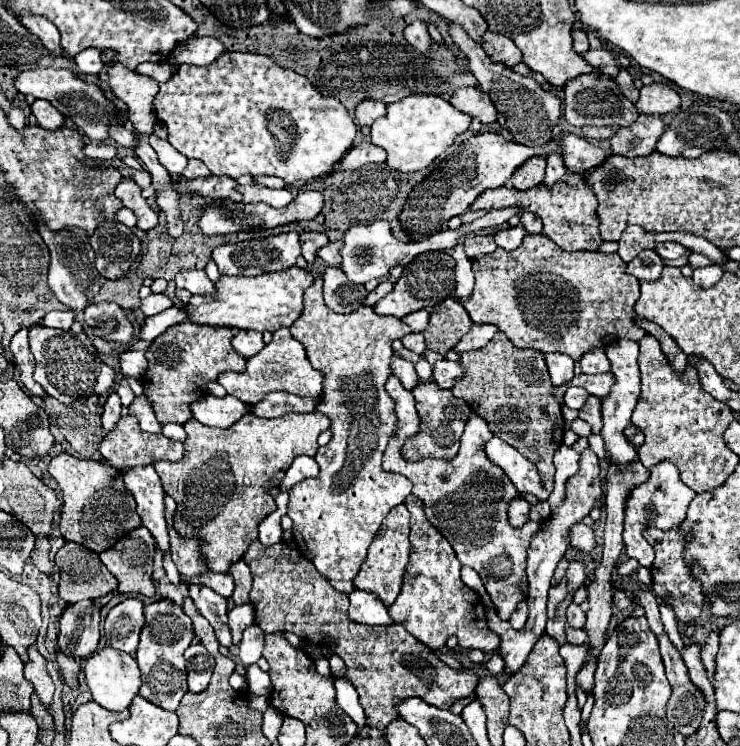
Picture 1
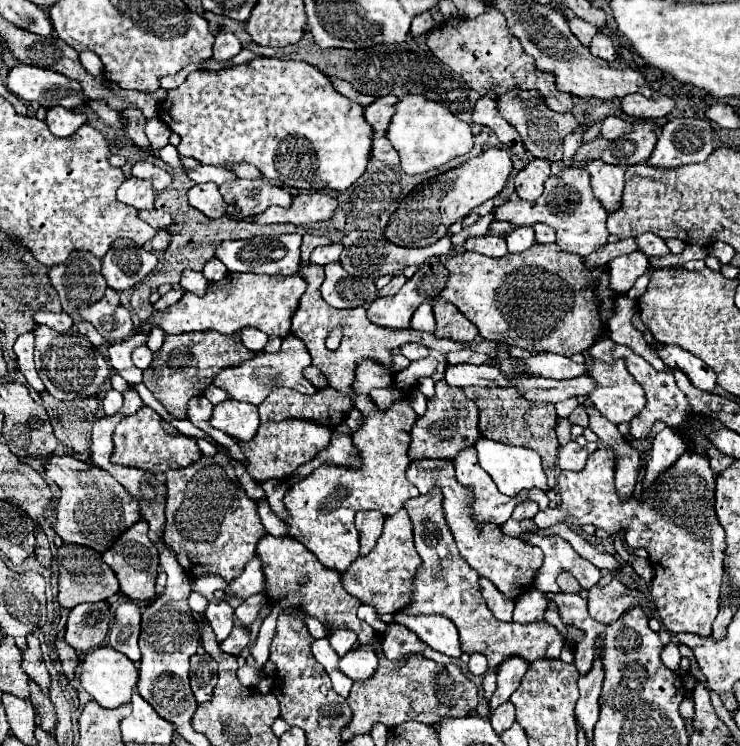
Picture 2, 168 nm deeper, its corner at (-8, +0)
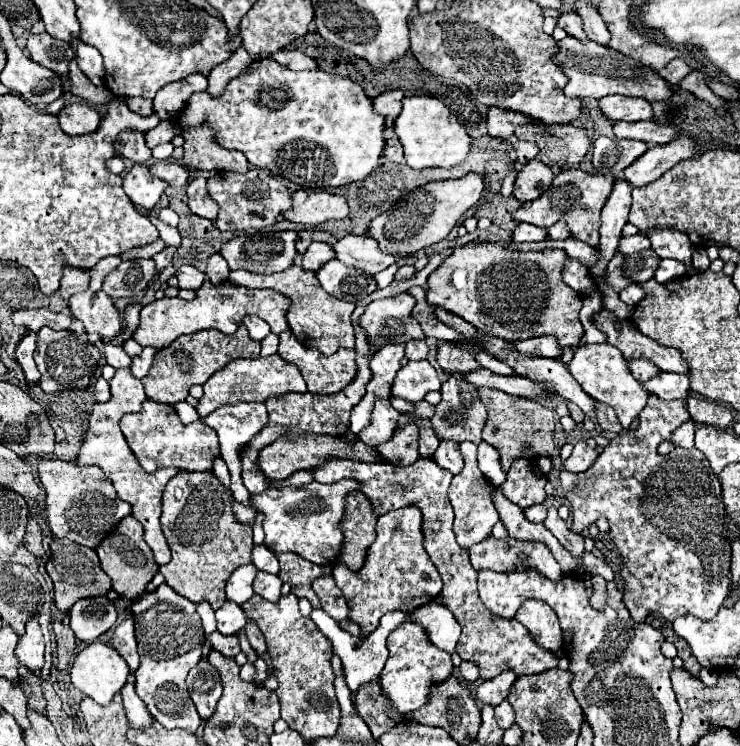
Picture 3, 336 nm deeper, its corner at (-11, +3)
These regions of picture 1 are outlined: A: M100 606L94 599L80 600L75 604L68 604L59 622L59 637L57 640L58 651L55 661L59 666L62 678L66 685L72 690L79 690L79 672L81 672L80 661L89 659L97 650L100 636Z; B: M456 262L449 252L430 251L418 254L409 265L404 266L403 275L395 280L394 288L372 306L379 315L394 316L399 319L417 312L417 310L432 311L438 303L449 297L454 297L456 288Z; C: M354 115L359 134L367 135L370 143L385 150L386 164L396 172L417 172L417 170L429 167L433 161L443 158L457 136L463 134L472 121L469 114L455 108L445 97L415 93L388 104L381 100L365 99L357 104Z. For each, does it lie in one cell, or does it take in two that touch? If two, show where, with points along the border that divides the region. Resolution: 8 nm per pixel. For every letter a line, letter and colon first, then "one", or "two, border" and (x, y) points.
A: two, border (58, 651), (75, 657), (79, 661)
B: one
C: two, border (387, 104), (386, 113), (370, 126), (368, 136)

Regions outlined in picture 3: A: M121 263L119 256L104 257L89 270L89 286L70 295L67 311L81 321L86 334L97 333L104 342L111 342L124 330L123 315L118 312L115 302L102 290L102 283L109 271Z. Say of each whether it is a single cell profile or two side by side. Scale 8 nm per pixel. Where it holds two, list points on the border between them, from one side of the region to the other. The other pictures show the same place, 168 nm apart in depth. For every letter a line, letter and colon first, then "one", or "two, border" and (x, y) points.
A: one

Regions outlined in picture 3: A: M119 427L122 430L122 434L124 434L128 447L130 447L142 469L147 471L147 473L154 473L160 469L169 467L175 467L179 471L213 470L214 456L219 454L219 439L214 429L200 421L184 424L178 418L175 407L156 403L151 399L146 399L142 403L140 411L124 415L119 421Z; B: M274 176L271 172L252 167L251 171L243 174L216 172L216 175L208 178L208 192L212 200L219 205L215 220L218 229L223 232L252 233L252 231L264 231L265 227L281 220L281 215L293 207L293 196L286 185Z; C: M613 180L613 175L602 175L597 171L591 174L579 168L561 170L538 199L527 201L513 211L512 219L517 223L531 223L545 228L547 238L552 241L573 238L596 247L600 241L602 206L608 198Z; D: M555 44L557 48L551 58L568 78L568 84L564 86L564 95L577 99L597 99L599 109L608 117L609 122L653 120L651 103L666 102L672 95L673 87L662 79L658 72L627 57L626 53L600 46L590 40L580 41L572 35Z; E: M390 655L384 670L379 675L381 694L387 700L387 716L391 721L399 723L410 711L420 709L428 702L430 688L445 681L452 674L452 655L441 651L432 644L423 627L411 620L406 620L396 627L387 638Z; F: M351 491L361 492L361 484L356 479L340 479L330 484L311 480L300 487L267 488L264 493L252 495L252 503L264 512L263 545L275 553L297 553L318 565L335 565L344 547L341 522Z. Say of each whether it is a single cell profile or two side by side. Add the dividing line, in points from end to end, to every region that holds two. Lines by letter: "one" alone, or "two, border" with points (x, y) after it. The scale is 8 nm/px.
A: one
B: one
C: two, border (545, 228), (557, 221), (562, 221), (571, 237)
D: two, border (598, 100), (607, 94), (618, 93), (641, 96), (650, 104)
E: one
F: one

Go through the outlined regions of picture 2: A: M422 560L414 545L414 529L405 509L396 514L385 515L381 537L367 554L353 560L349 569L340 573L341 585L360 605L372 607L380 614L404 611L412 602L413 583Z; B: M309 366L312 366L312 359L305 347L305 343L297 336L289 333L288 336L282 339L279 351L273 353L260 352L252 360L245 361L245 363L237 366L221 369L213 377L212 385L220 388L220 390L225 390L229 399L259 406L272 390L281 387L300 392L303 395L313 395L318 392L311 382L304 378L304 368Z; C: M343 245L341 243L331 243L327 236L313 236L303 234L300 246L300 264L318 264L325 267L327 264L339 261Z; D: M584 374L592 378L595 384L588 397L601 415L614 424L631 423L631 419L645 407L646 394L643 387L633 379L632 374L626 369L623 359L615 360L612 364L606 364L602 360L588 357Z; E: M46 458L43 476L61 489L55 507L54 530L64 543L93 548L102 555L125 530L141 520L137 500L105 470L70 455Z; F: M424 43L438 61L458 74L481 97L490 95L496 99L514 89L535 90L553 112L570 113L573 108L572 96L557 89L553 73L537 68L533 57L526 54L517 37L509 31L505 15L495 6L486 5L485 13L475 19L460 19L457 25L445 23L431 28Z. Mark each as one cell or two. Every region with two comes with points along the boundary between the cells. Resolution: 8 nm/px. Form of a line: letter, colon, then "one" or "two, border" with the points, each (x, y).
A: one
B: one
C: two, border (330, 243), (317, 246), (309, 254), (308, 259), (310, 262)
D: one
E: one
F: one

